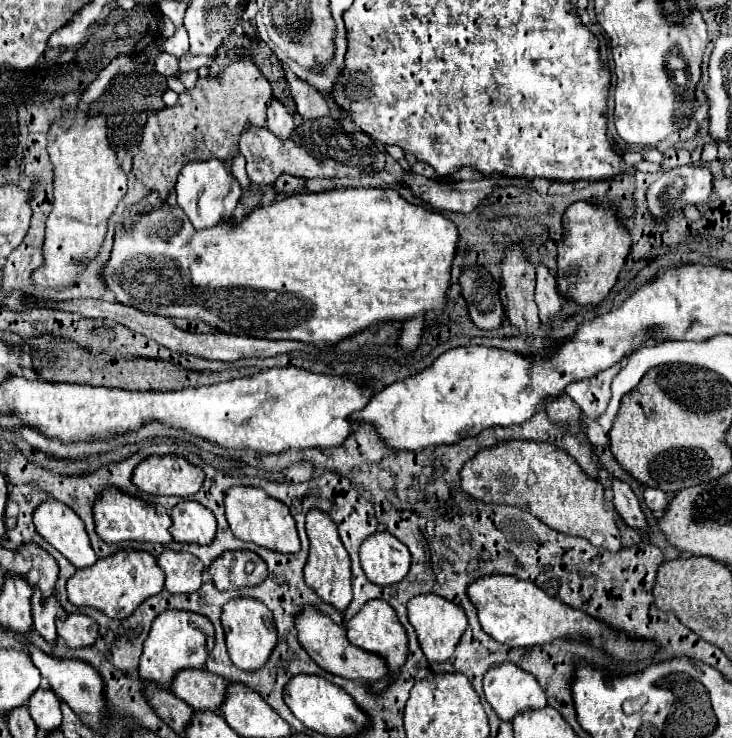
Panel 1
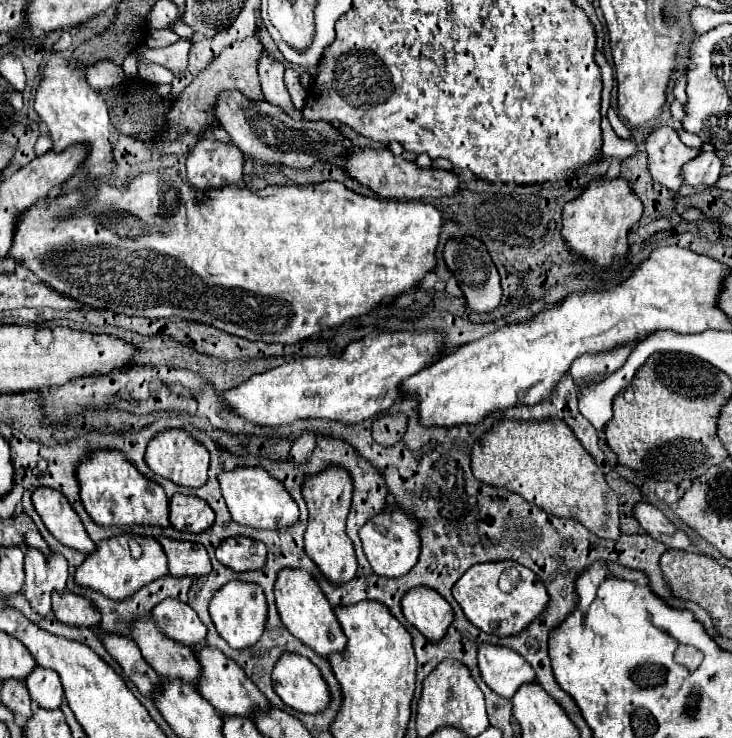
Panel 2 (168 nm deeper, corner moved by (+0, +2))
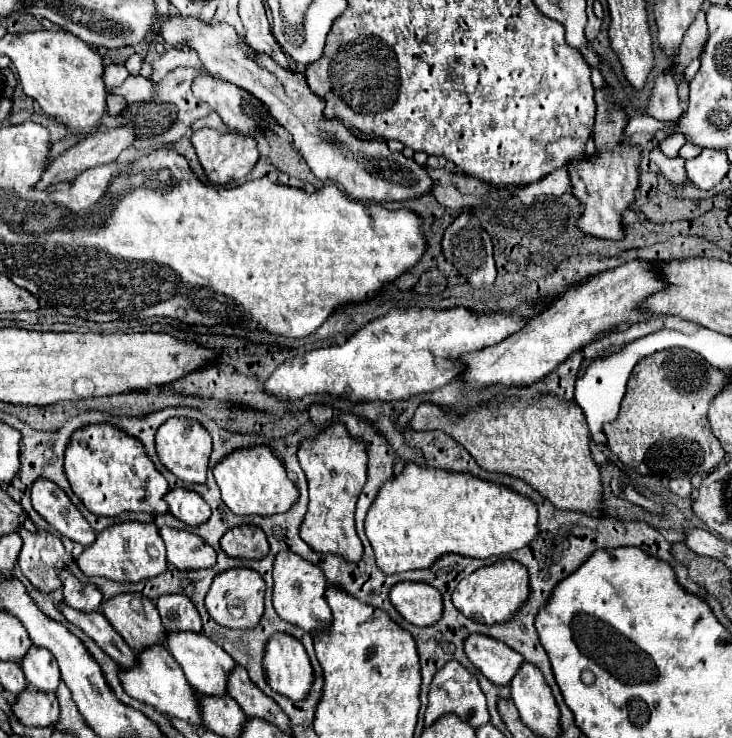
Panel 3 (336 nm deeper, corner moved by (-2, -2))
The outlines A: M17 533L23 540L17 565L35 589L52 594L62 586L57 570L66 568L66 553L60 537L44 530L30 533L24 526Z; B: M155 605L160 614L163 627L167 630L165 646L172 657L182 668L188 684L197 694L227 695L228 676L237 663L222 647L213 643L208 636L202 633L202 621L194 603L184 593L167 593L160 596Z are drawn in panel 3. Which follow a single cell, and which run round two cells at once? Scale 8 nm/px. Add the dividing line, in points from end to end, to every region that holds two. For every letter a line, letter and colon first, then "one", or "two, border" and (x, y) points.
A: one
B: two, border (167, 631), (190, 630), (201, 632)

